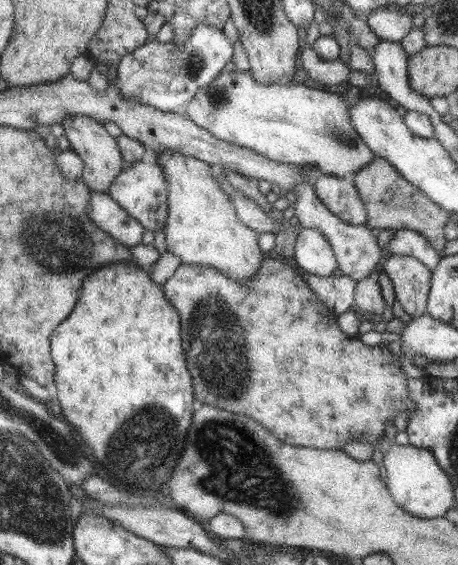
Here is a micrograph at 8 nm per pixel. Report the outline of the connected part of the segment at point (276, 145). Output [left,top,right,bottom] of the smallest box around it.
[184,67,373,178]

